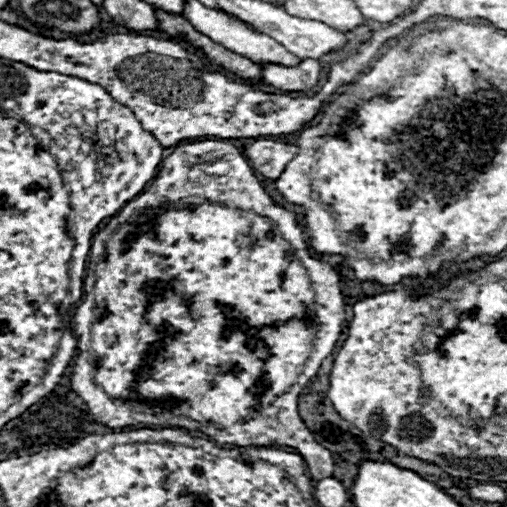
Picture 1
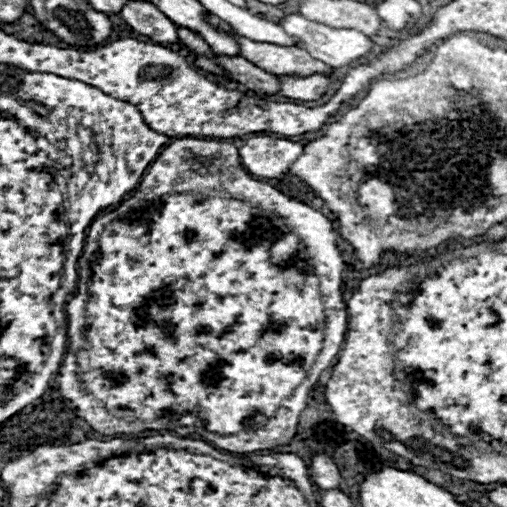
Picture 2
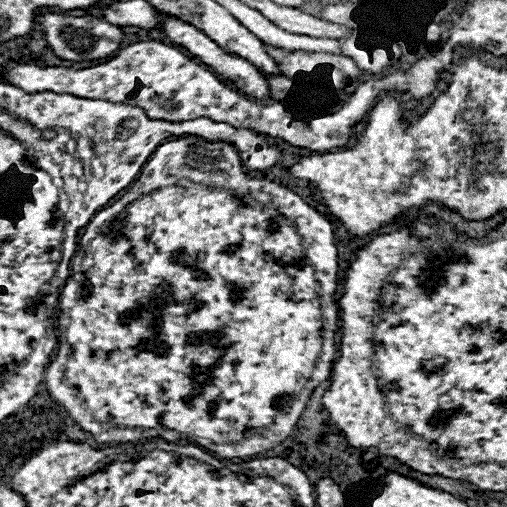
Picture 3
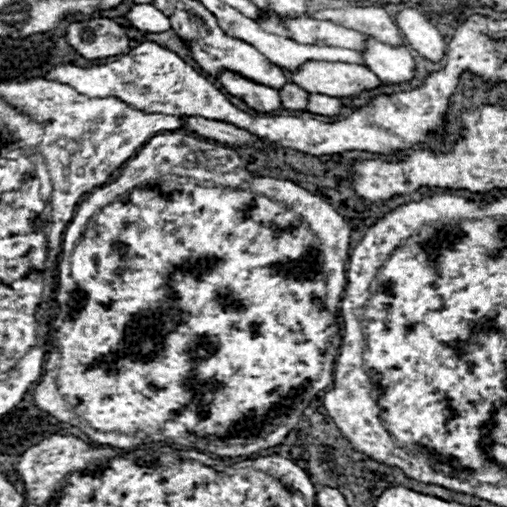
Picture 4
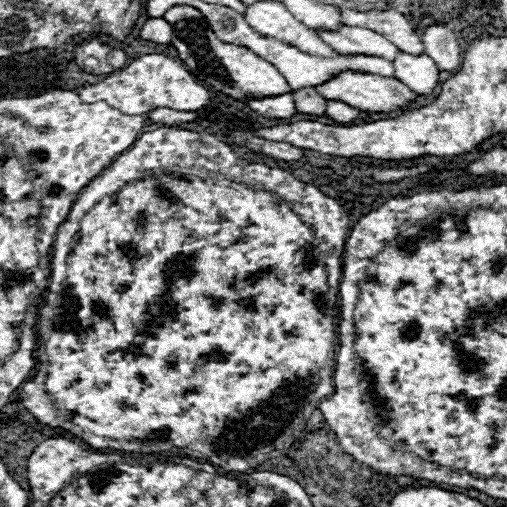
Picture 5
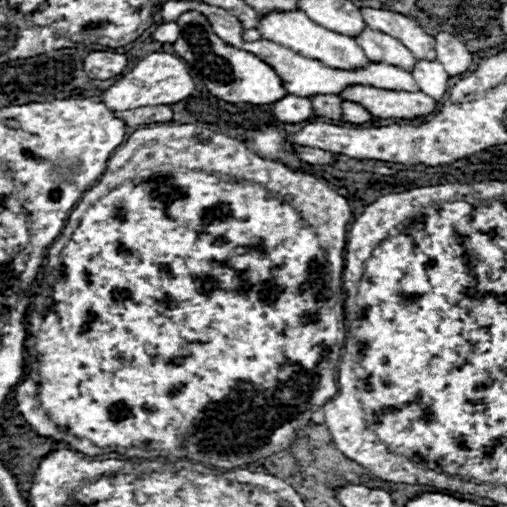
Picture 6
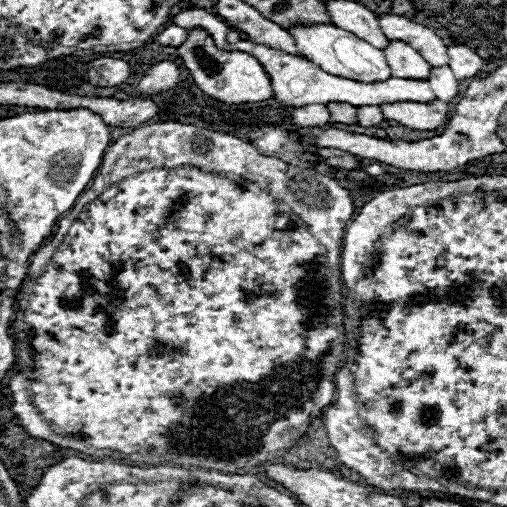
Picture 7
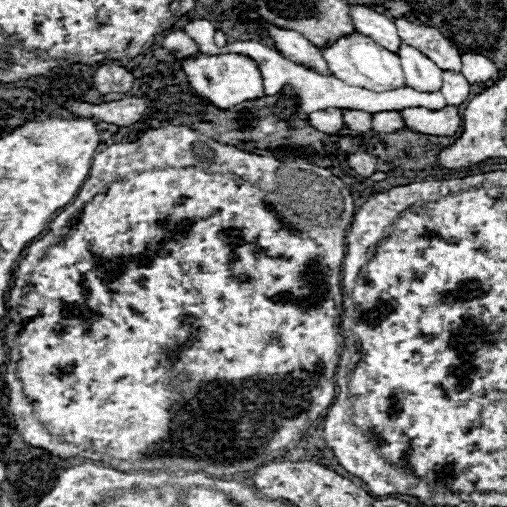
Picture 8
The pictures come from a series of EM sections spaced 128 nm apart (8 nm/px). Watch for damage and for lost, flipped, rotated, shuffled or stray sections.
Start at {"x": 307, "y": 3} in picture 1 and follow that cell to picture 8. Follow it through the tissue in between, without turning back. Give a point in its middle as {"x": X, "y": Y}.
{"x": 430, "y": 42}

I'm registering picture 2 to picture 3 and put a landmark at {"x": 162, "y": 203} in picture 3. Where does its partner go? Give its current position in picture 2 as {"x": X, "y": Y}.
{"x": 161, "y": 203}

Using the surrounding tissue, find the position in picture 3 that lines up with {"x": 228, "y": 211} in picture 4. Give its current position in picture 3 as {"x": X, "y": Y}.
{"x": 222, "y": 207}

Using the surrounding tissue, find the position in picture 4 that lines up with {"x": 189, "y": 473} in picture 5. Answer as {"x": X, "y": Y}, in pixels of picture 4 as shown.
{"x": 184, "y": 467}

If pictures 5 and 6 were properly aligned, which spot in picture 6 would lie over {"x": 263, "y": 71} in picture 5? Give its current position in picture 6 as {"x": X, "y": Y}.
{"x": 265, "y": 69}

